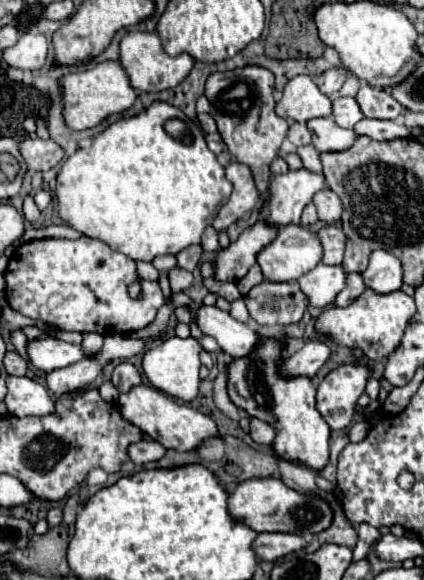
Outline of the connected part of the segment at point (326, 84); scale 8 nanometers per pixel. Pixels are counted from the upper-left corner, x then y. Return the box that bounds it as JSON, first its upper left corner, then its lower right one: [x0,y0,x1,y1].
[315,69,347,97]

